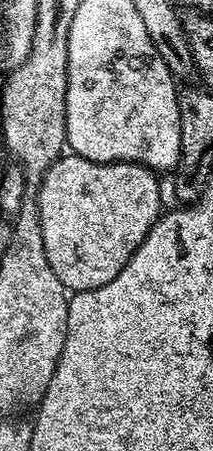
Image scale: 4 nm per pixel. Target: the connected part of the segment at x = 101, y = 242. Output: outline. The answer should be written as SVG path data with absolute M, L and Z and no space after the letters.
M73 152L63 153L62 157L57 158L50 165L48 172L42 177L41 184L36 188L40 232L44 236L44 252L48 252L48 264L52 264L52 272L56 272L56 276L61 280L67 291L95 290L104 284L108 284L108 280L116 280L116 276L122 271L124 264L128 264L130 257L138 251L140 244L146 239L148 232L163 213L157 187L158 181L155 171L149 170L147 166L141 166L135 162L93 162L87 158L81 158Z

